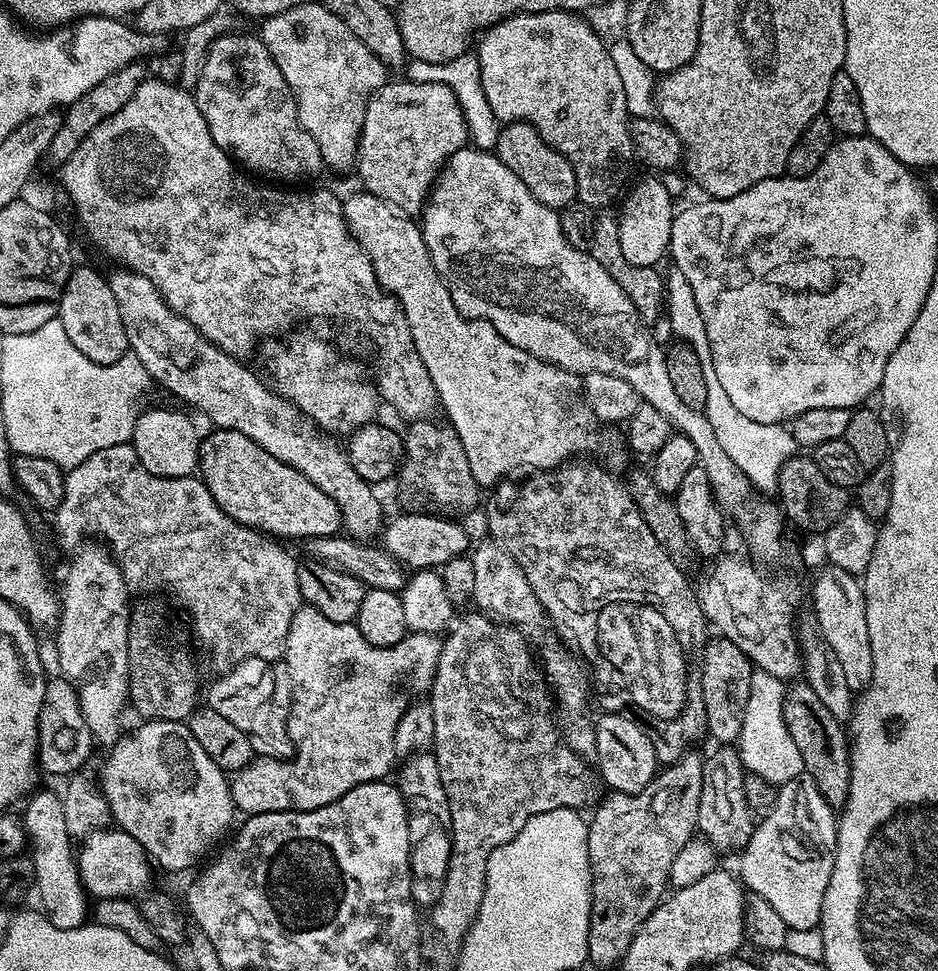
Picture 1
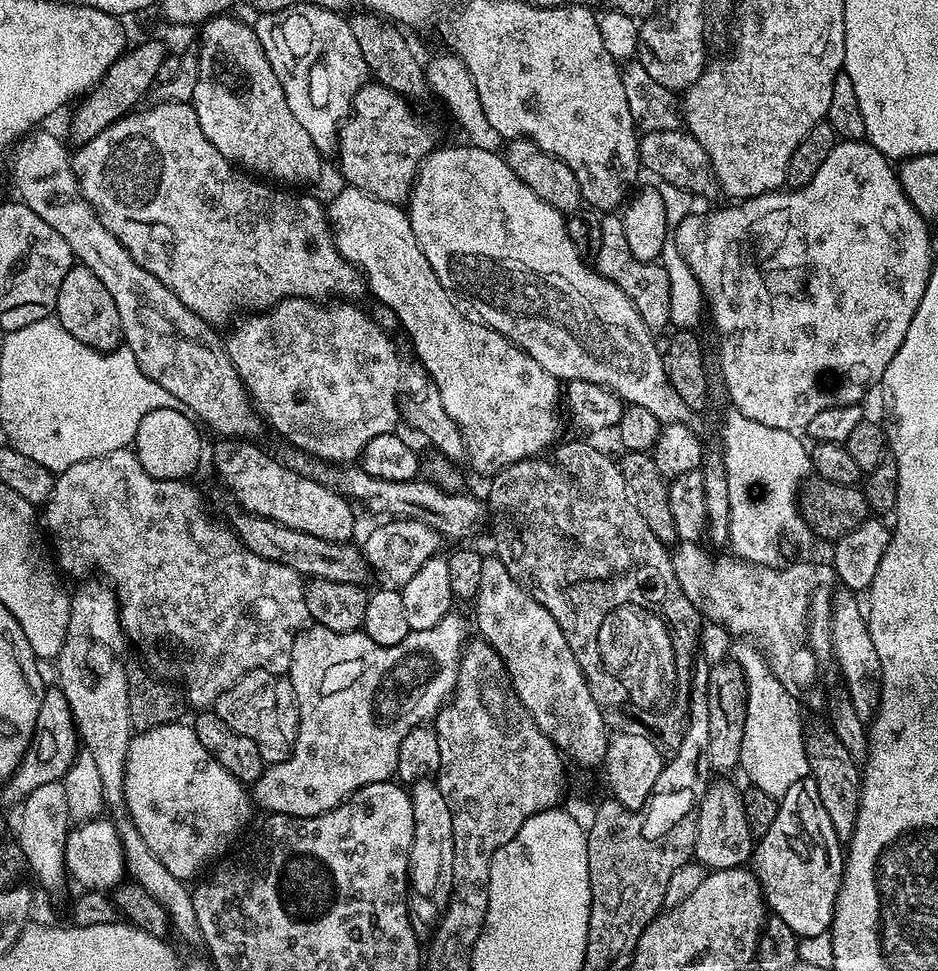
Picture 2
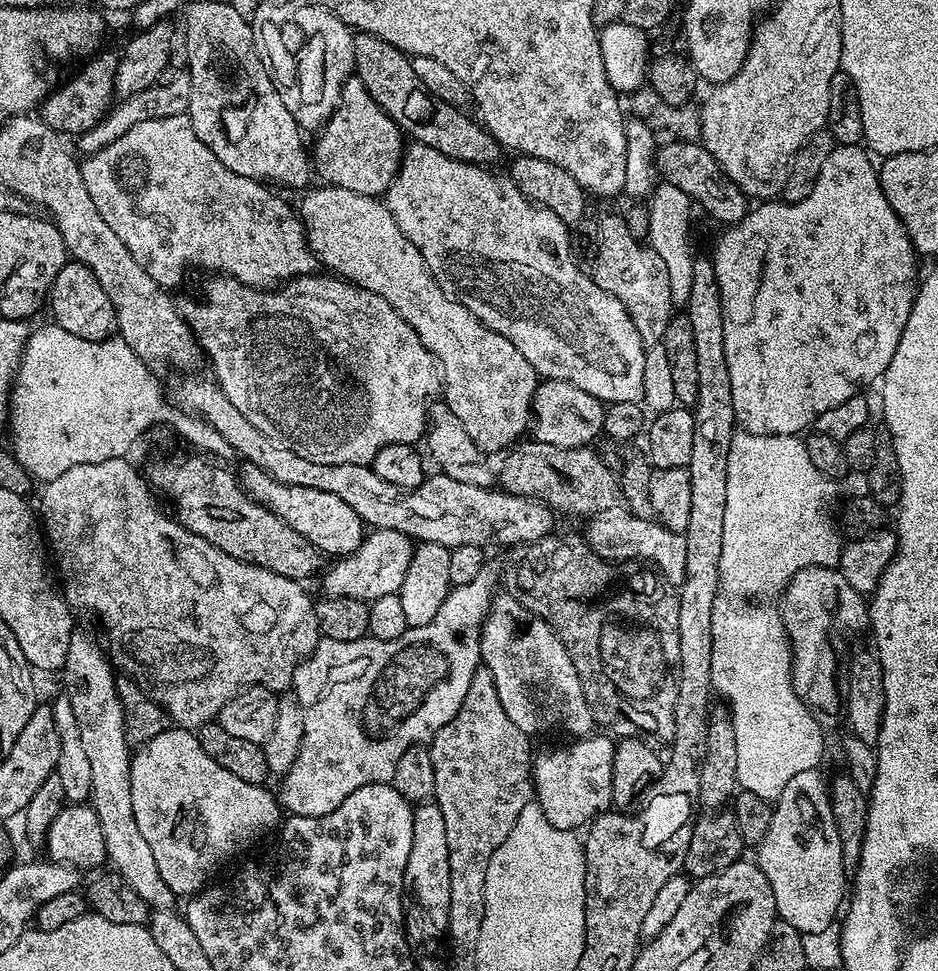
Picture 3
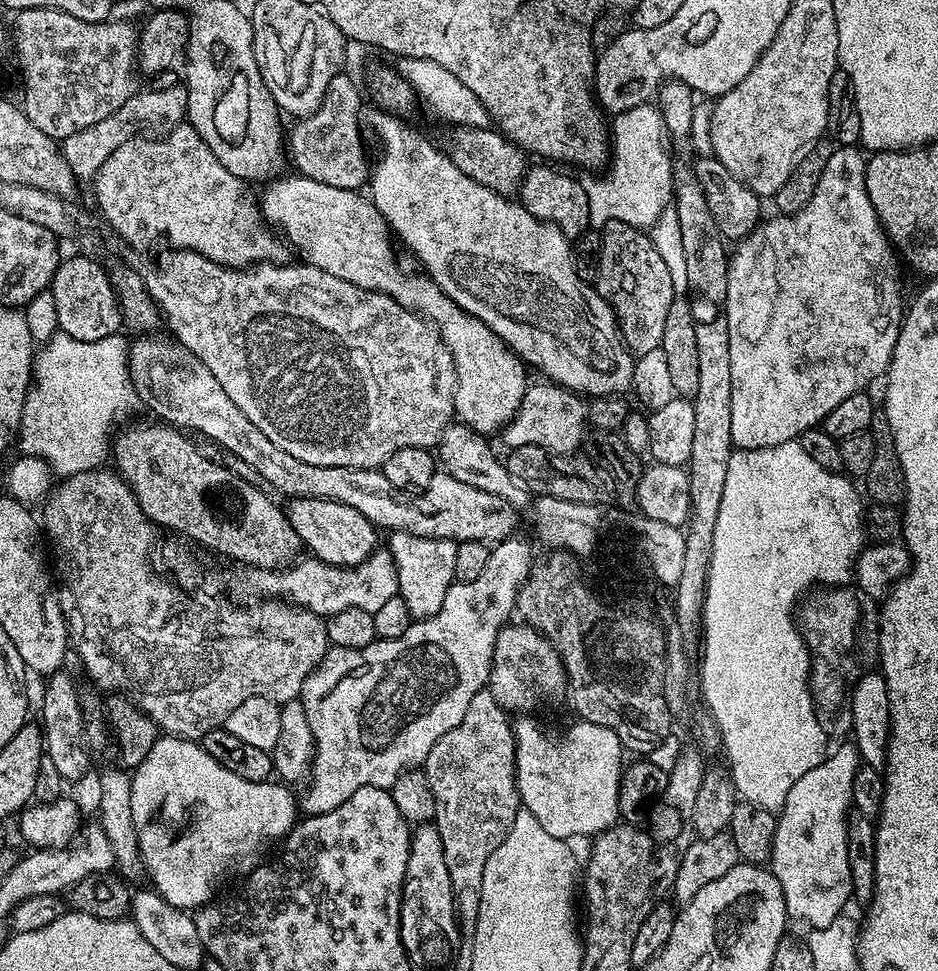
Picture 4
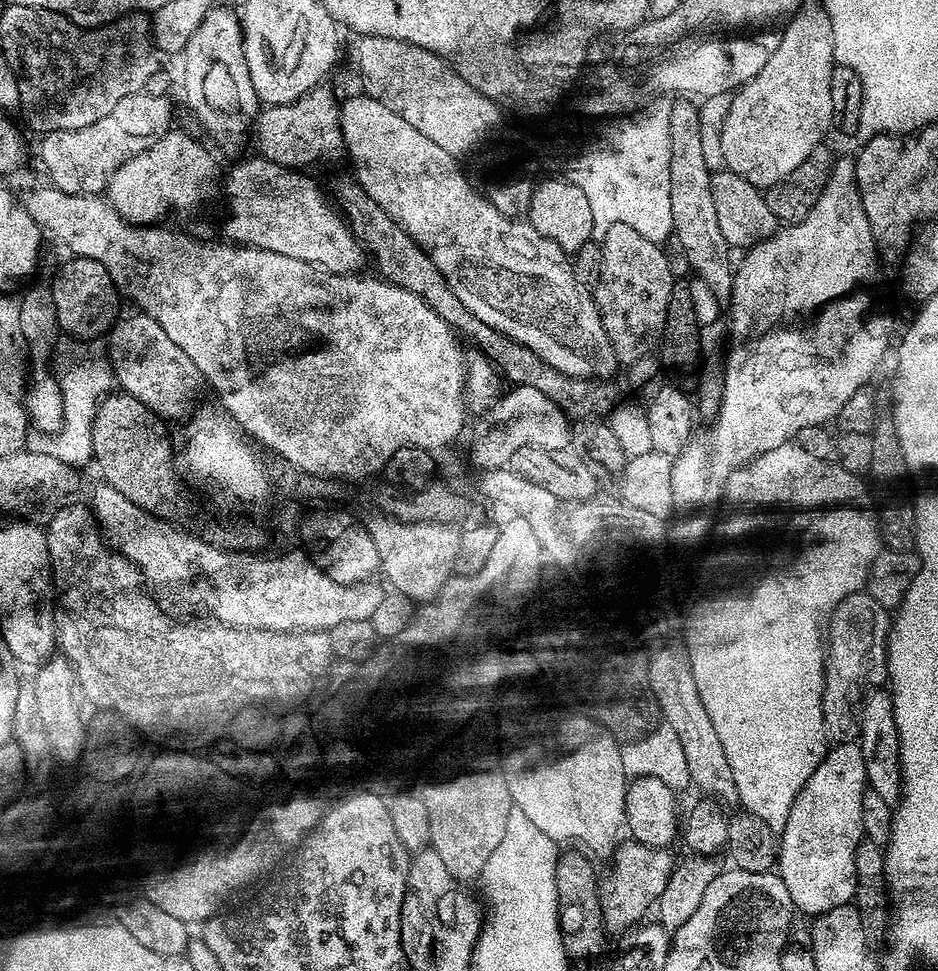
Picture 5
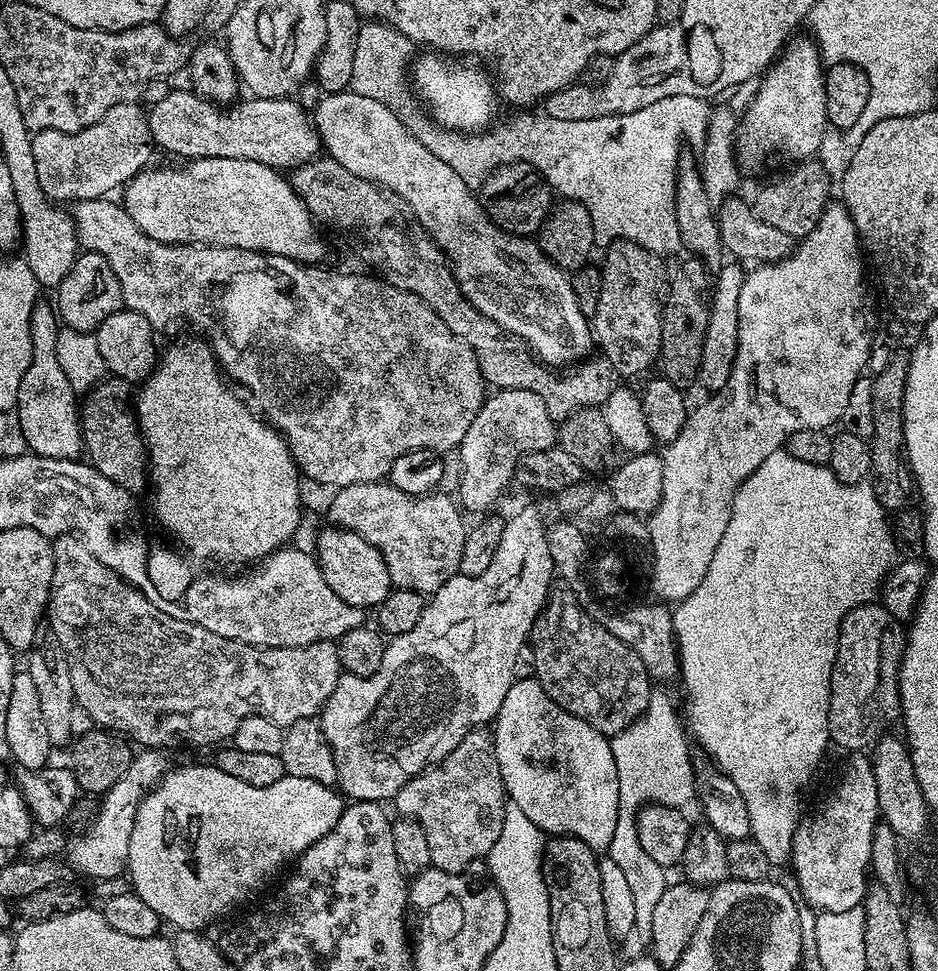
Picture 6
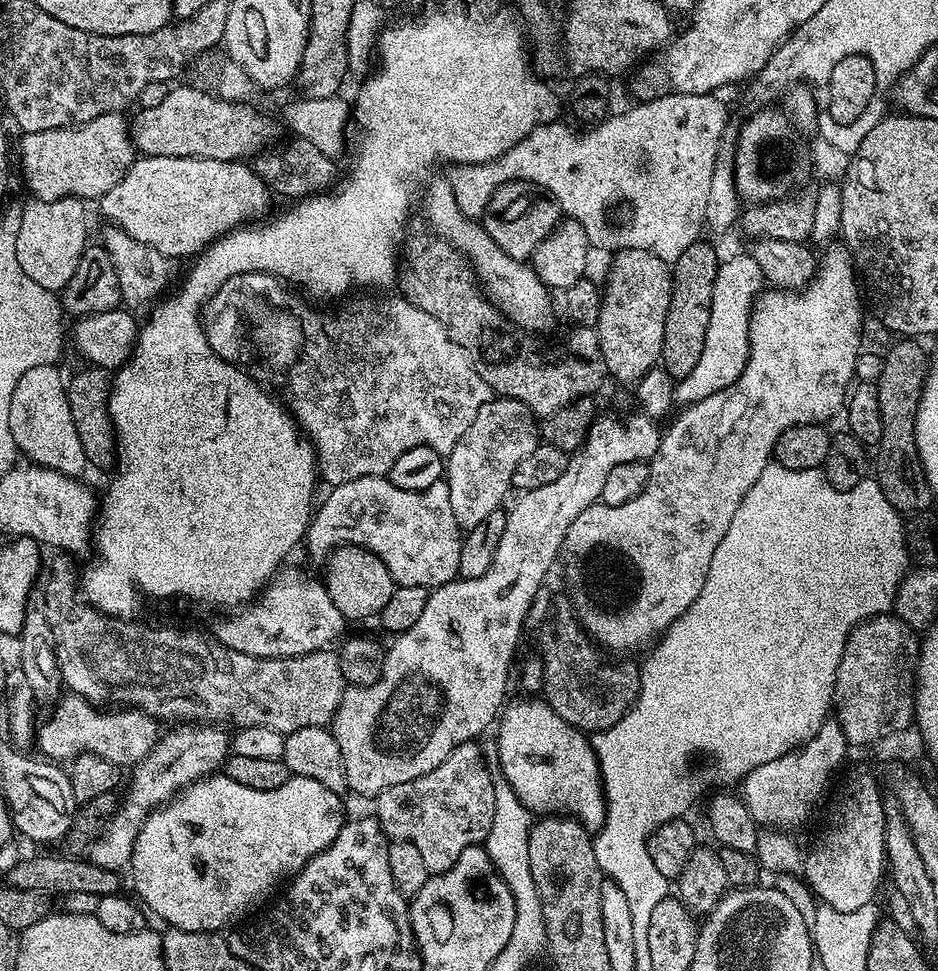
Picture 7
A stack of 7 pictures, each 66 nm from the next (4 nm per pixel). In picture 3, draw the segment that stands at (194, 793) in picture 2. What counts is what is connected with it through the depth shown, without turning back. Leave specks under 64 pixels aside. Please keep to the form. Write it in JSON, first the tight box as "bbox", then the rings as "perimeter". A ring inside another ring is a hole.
{"bbox":[130,726,282,898],"perimeter":[[[169,726],[165,732],[158,734],[158,738],[150,738],[150,742],[139,745],[131,757],[131,762],[130,798],[134,798],[134,818],[138,822],[138,830],[142,830],[142,835],[146,838],[146,843],[149,844],[150,850],[154,854],[154,862],[158,865],[158,871],[162,873],[162,879],[165,880],[166,886],[170,886],[170,890],[177,898],[191,898],[195,896],[213,879],[213,877],[211,878],[212,871],[219,864],[226,863],[235,852],[242,851],[247,844],[254,843],[259,836],[266,835],[268,831],[271,833],[281,823],[282,809],[279,799],[273,793],[271,796],[264,784],[247,784],[242,782],[242,778],[237,778],[235,774],[230,774],[230,770],[222,770],[222,766],[218,766],[218,762],[214,762],[214,758],[210,758],[210,754],[206,754],[206,750],[202,750],[200,737],[195,731]]]}

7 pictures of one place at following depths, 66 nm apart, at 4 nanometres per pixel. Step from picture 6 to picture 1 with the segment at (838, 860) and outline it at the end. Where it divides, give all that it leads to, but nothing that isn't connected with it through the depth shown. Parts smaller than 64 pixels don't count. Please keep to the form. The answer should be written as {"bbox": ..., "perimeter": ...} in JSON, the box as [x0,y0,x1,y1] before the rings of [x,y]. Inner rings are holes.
{"bbox":[739,774,837,930],"perimeter":[[[801,774],[779,785],[770,814],[753,827],[750,842],[739,853],[740,883],[751,895],[766,898],[789,929],[810,930],[819,925],[822,898],[834,870],[837,819],[826,798],[818,794],[818,786]]]}

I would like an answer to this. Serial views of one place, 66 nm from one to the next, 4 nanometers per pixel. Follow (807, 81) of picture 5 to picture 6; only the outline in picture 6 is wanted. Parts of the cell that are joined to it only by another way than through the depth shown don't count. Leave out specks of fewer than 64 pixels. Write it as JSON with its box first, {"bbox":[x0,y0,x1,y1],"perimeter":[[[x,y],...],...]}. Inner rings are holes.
{"bbox":[736,39,830,169],"perimeter":[[[793,39],[781,51],[772,67],[763,73],[756,95],[736,125],[736,158],[745,169],[762,163],[767,156],[789,156],[792,162],[799,162],[819,153],[816,151],[824,140],[824,131],[830,128],[824,85],[826,65],[820,59],[815,39],[807,39]]]}

